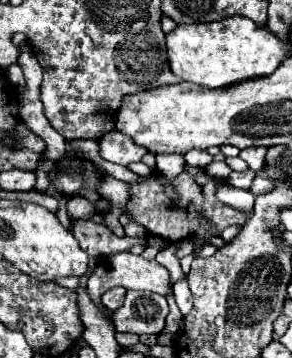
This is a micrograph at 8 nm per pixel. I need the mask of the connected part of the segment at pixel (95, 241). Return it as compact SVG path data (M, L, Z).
M73 221L71 225L73 237L79 241L81 249L89 257L103 257L103 255L113 255L119 251L127 251L131 245L143 244L147 246L147 237L143 239L131 237L117 237L111 233L109 227L95 223L95 221Z

